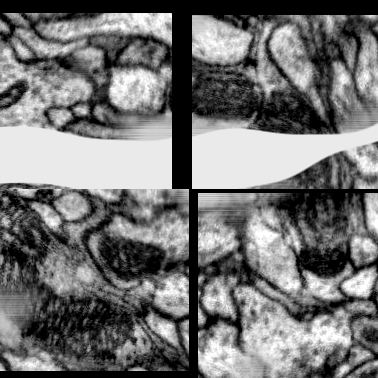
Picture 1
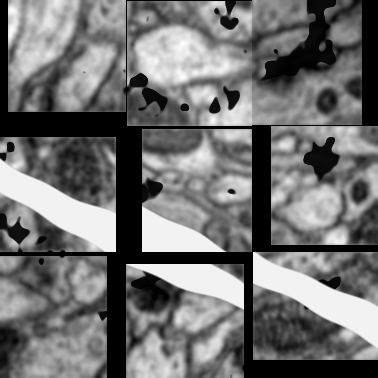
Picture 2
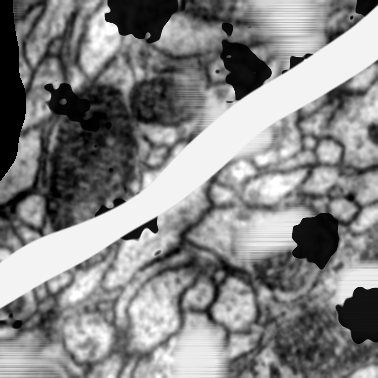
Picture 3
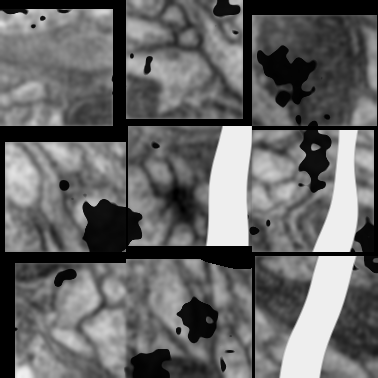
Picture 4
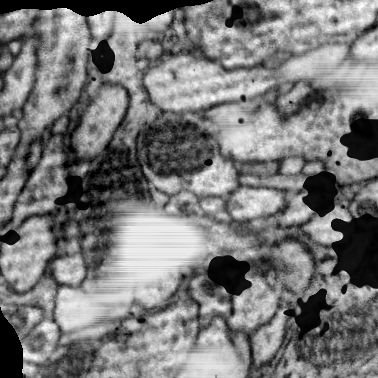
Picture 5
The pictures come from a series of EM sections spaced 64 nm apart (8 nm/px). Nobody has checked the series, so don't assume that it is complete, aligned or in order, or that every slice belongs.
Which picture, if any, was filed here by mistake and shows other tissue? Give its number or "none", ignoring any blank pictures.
none

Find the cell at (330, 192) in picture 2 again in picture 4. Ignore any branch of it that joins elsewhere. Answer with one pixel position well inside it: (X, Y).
(283, 191)

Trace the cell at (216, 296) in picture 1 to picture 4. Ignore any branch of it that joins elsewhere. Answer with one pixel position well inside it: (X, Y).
(116, 295)

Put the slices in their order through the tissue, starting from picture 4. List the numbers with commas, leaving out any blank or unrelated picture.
4, 3, 1, 5, 2

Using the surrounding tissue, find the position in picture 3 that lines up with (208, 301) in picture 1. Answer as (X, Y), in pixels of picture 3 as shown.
(212, 292)

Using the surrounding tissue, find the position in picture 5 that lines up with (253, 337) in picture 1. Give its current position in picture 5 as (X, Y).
(183, 347)

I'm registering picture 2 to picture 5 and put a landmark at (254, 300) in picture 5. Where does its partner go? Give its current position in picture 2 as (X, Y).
(194, 314)

